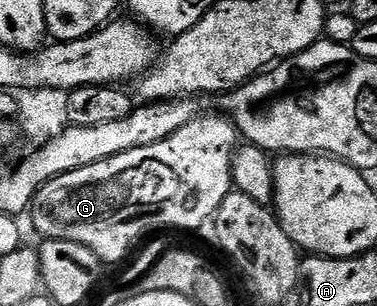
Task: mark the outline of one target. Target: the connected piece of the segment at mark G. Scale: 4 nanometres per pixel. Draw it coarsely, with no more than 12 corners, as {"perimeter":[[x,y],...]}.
{"perimeter":[[215,113],[52,179],[41,236],[114,265],[198,229],[232,191]]}

